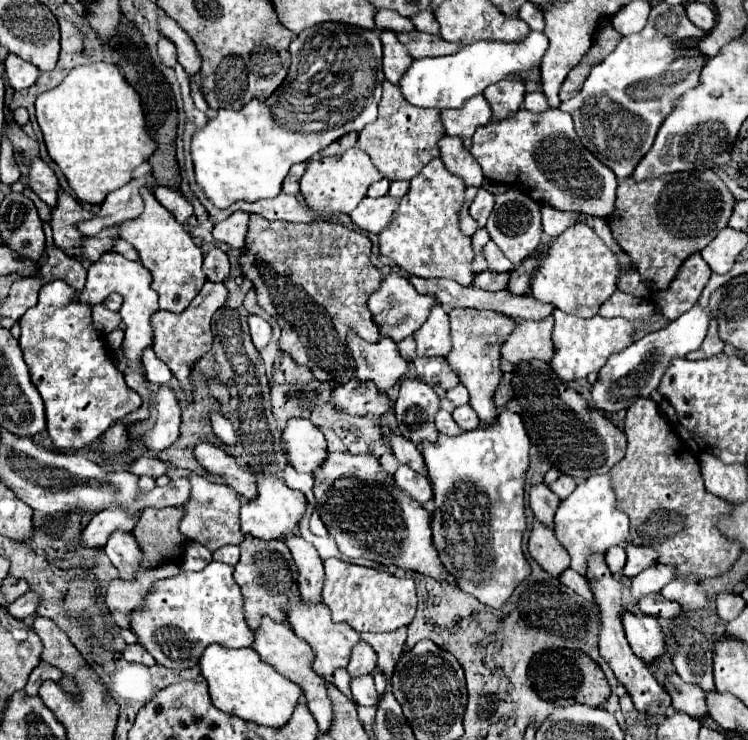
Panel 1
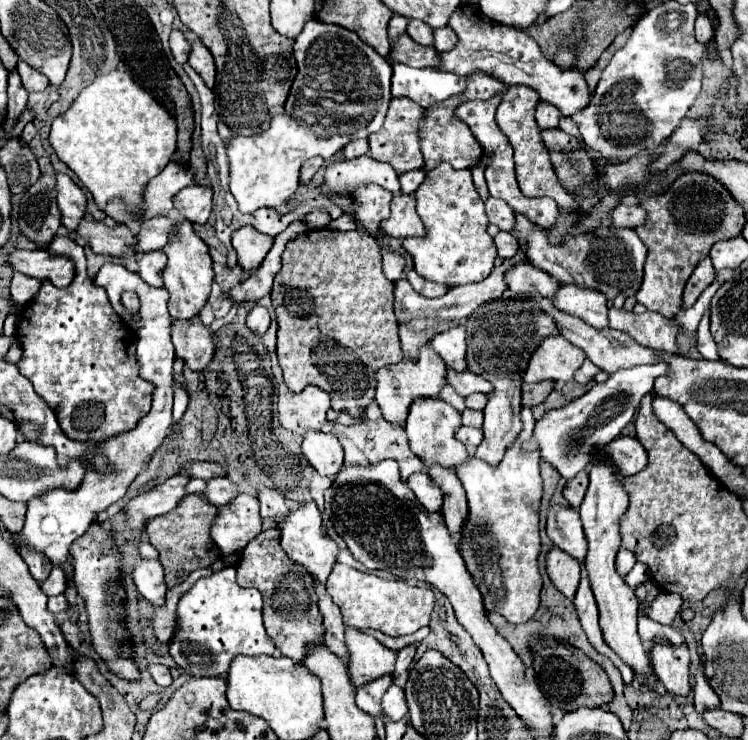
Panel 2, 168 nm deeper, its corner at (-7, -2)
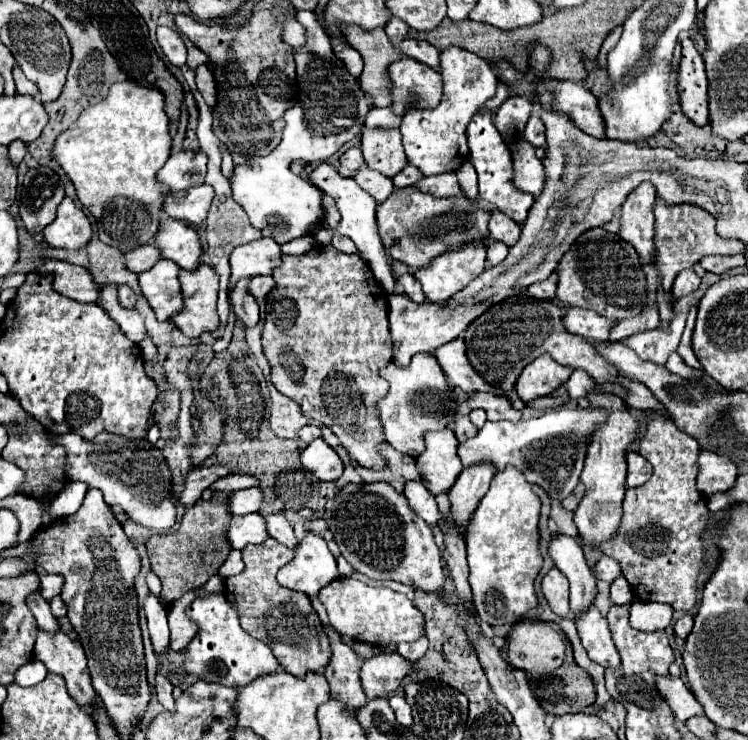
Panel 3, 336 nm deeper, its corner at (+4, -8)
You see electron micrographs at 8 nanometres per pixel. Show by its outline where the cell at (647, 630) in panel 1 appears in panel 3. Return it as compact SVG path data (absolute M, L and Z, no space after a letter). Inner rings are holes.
M656 676L656 688L672 708L674 716L682 722L696 714L704 714L692 692L684 686L680 676Z

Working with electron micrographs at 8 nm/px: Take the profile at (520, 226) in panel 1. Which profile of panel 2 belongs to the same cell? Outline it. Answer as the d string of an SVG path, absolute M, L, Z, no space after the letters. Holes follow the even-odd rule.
M517 216L513 234L525 236L529 262L555 276L561 284L575 284L581 288L597 290L605 294L609 302L613 302L619 294L631 298L641 288L647 248L643 246L633 228L599 226L591 232L577 234L575 240L567 242L565 246L551 246L543 228L535 228L535 224L531 224L525 216Z

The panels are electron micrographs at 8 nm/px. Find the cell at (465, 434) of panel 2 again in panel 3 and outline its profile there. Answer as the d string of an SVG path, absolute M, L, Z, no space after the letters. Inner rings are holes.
M560 406L542 414L540 418L520 422L486 422L476 436L458 444L458 456L462 458L464 466L492 462L498 470L502 470L504 466L512 464L524 472L530 484L538 484L550 498L562 500L578 484L592 430L602 422L606 422L606 410L594 406Z

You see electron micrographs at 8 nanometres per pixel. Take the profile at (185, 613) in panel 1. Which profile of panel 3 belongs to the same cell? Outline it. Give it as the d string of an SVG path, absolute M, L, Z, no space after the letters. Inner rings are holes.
M222 592L194 598L192 604L188 606L186 614L198 626L196 636L182 650L186 674L198 676L200 680L206 680L206 682L220 682L224 686L240 688L240 686L246 686L248 682L252 682L256 676L270 674L280 668L270 646L252 638L240 626L238 610L226 600L226 596Z

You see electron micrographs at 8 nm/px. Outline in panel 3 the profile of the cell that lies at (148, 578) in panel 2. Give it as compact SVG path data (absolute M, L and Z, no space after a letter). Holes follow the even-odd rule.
M148 592L148 596L144 598L144 612L146 612L148 632L150 632L154 650L162 654L168 650L170 632L168 632L168 622L166 622L166 610L152 592Z

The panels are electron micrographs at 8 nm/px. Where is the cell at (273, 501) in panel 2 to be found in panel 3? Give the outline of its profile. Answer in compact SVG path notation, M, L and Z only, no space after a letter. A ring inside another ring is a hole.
M268 514L268 516L264 516L264 520L266 520L266 530L272 538L286 544L288 548L294 548L298 544L292 524L282 514Z

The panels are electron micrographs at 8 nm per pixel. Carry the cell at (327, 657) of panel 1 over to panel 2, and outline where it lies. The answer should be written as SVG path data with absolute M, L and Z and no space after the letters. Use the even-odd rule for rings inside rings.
M347 628L349 648L349 674L357 686L365 686L385 674L393 674L397 652L391 652L379 644L373 636L361 634L355 628Z

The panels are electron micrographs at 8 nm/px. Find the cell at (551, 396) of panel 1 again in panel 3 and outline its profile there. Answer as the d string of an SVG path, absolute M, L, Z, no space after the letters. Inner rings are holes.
M626 452L626 462L628 462L628 476L626 476L626 484L630 488L644 484L650 474L652 474L652 466L646 462L644 466L644 458L638 452Z

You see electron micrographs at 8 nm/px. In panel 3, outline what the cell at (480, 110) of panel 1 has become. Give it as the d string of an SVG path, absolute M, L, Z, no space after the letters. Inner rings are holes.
M478 112L472 122L466 128L466 138L468 138L468 148L470 148L470 162L478 172L478 188L480 188L480 198L490 202L492 206L496 206L498 210L502 210L508 218L512 218L516 224L522 224L528 216L530 206L534 204L534 198L526 192L520 192L512 186L510 178L512 178L512 158L510 158L510 150L504 144L504 140L500 138L498 130L492 124L492 114L486 112Z

